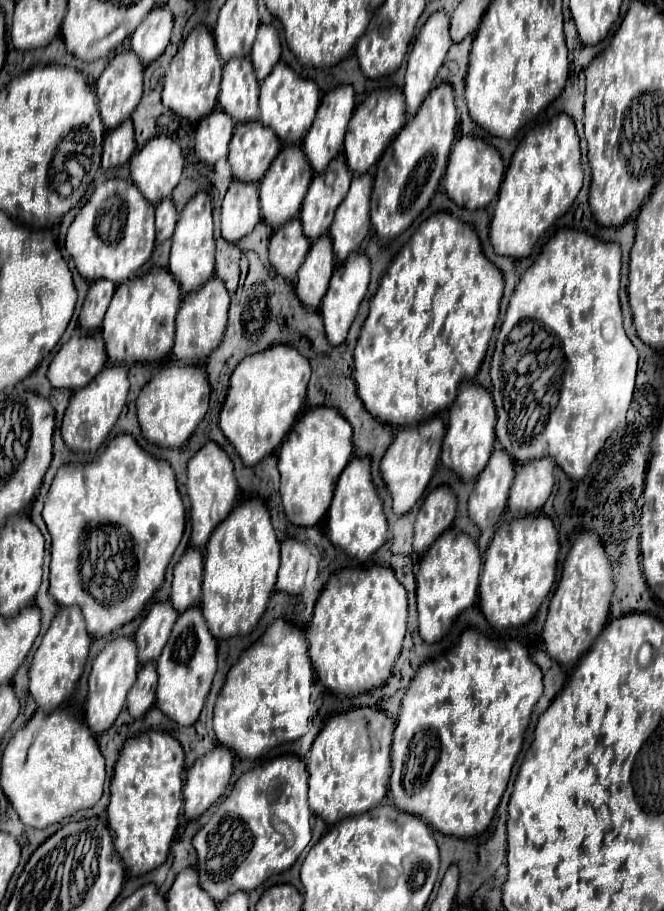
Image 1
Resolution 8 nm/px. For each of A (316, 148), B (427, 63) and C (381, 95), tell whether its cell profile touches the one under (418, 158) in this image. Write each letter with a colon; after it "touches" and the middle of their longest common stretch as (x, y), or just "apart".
A: apart
B: touches (421, 104)
C: touches (393, 140)

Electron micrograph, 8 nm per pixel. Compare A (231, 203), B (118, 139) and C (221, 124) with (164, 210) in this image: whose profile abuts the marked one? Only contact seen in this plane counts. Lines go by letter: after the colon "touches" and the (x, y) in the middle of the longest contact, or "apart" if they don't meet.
A: apart
B: apart
C: apart

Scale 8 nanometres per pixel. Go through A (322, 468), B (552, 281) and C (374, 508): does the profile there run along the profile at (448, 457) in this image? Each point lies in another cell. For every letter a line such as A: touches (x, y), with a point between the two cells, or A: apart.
A: apart
B: touches (496, 416)
C: apart

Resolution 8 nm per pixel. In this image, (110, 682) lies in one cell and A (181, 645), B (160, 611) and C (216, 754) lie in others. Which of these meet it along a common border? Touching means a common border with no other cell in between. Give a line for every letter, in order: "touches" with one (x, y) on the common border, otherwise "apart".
A: apart
B: touches (136, 650)
C: apart

